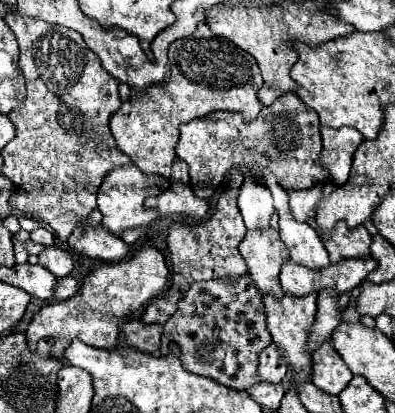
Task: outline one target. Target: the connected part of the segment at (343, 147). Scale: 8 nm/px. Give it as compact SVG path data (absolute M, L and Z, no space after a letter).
M320 128L322 132L322 162L330 170L336 186L342 186L348 180L352 156L364 136L356 128Z

